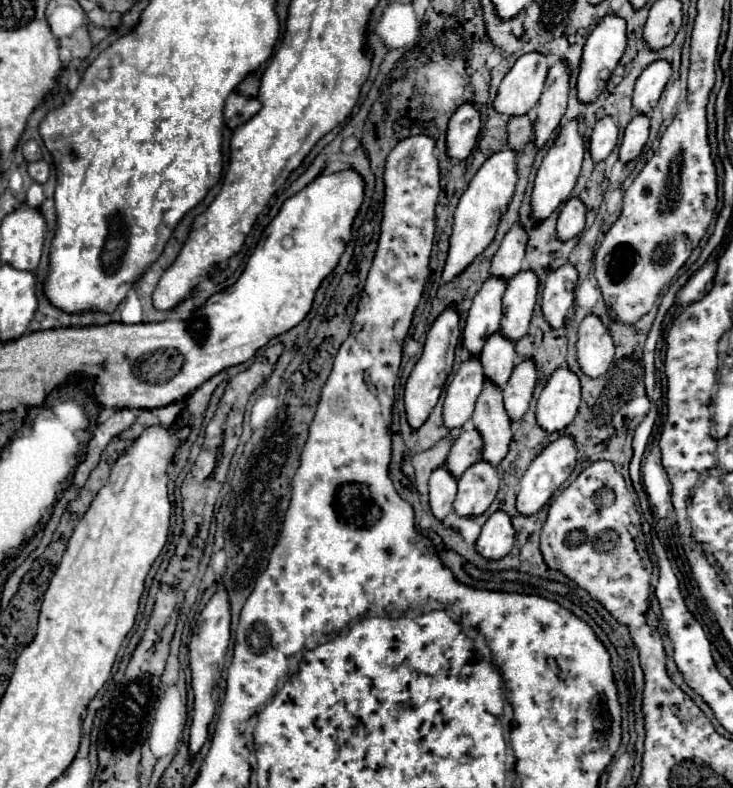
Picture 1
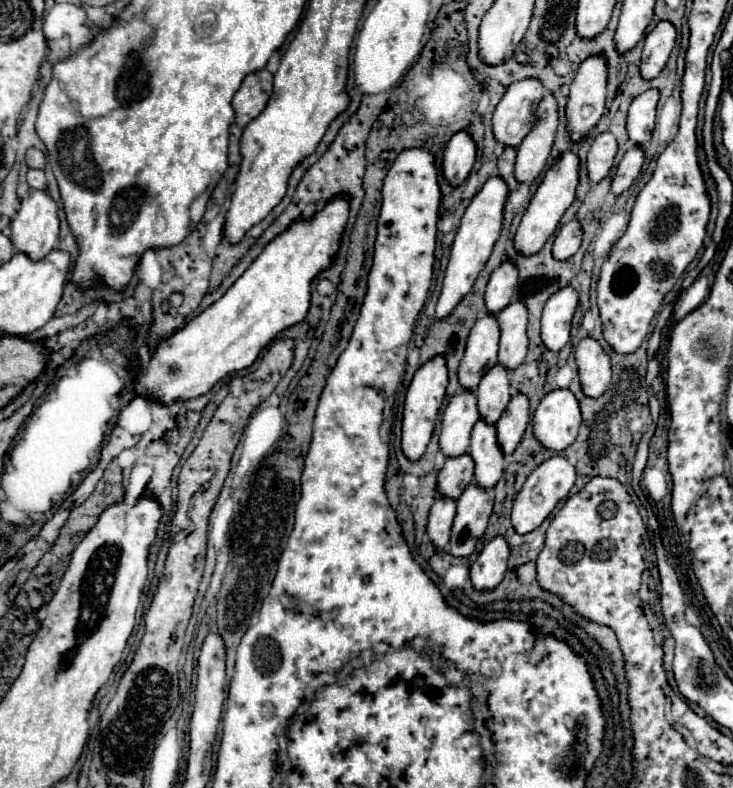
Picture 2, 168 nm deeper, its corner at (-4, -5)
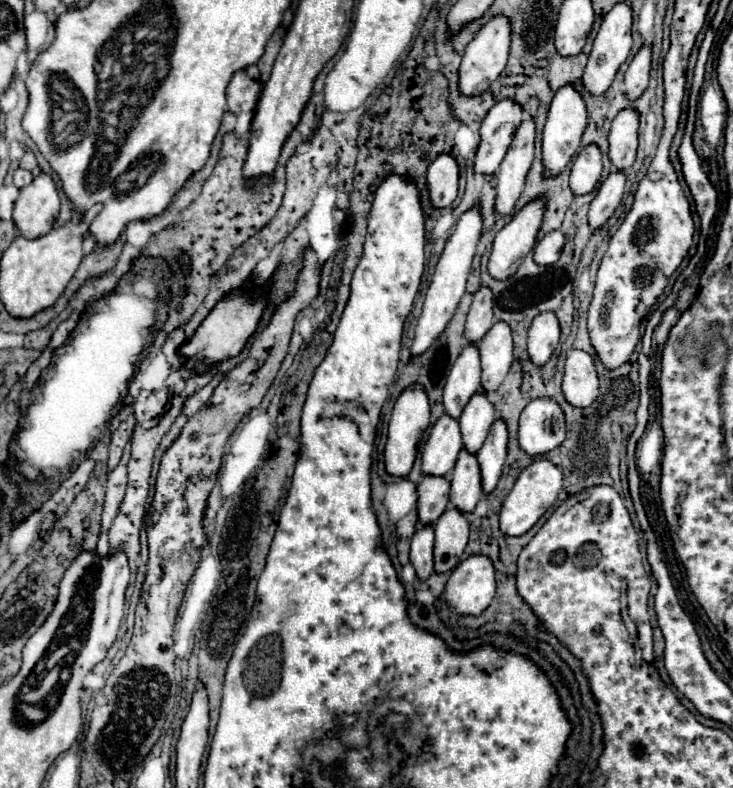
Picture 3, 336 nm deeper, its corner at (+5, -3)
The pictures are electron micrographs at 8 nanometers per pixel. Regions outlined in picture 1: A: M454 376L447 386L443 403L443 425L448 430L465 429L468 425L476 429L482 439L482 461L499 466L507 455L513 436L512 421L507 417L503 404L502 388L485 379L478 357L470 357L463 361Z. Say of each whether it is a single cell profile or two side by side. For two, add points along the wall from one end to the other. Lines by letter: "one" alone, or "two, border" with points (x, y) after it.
A: two, border (485, 379), (482, 389), (476, 398), (469, 424)

